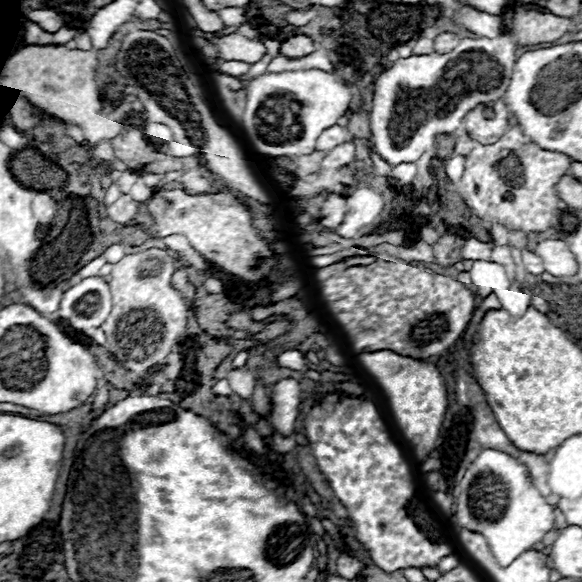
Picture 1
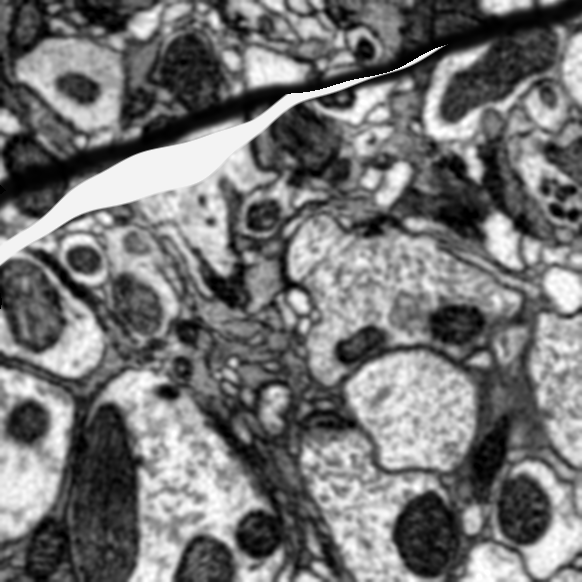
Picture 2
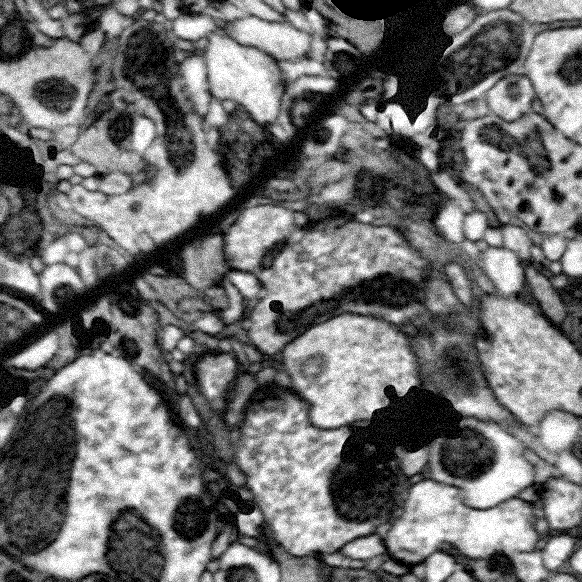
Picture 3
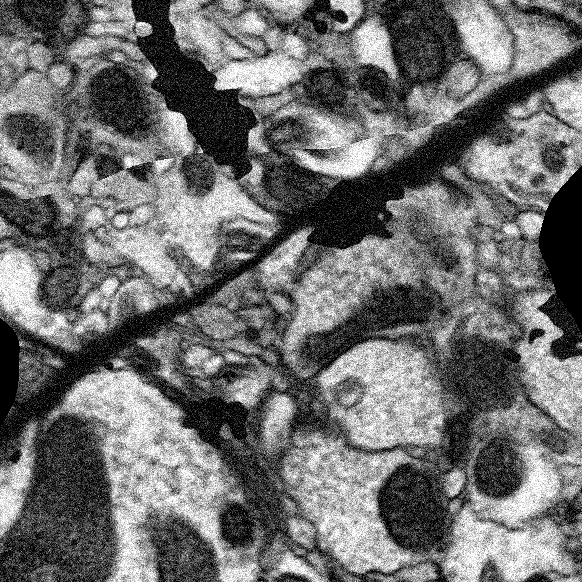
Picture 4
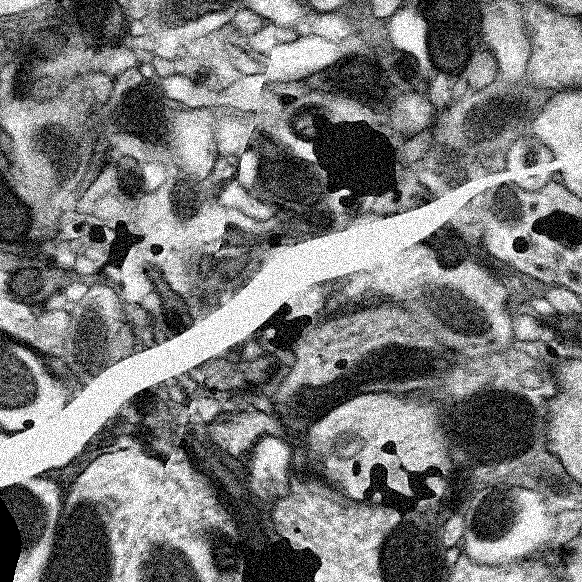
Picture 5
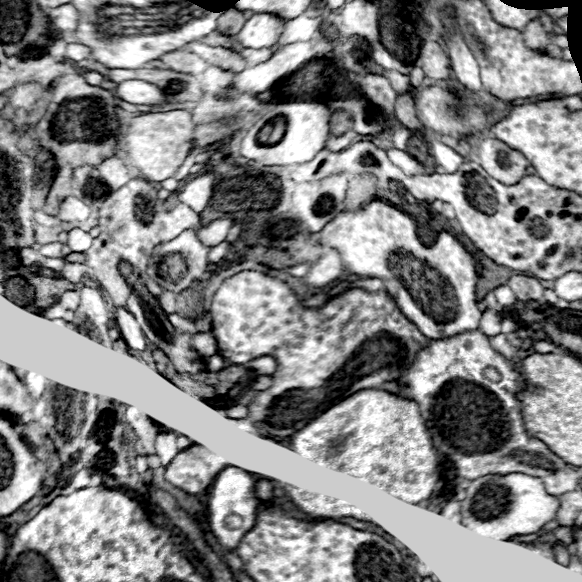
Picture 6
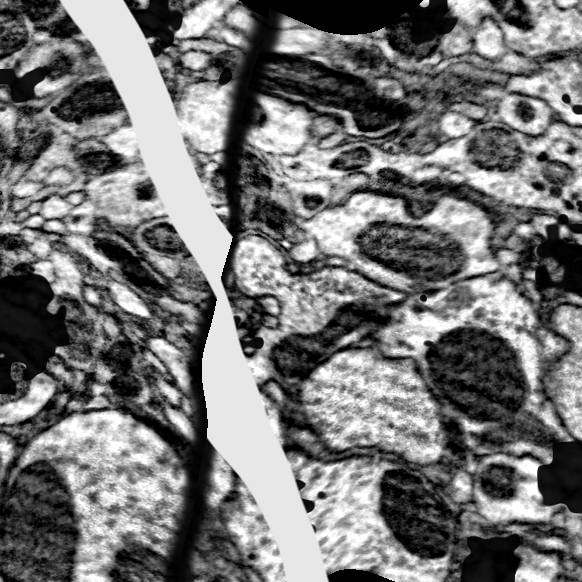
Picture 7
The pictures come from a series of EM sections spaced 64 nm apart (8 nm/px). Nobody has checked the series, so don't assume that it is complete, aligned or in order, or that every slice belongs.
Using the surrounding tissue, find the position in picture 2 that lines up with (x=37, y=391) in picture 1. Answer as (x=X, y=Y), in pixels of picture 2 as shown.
(x=50, y=345)

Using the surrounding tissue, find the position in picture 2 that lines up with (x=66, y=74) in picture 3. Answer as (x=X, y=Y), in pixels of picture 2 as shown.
(x=84, y=68)

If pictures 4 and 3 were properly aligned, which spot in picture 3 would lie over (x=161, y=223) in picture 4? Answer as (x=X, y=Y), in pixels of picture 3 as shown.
(x=134, y=200)

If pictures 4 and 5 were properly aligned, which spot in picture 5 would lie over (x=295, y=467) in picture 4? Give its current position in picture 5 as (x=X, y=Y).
(x=290, y=511)

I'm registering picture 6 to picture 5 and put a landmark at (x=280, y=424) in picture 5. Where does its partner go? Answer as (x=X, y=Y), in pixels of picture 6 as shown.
(x=263, y=431)

